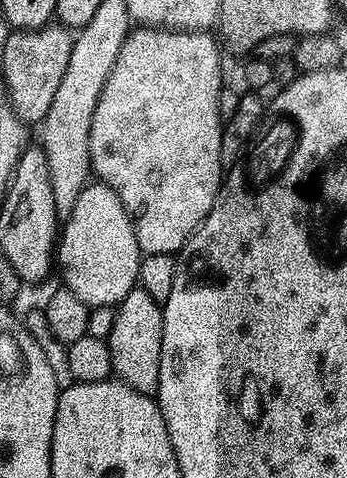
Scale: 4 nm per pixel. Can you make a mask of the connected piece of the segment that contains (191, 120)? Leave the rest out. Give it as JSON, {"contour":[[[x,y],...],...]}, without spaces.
{"contour":[[[155,27],[133,28],[129,32],[126,43],[122,43],[122,51],[118,51],[118,59],[102,87],[102,95],[98,99],[98,107],[94,107],[94,115],[90,123],[92,171],[103,184],[111,187],[114,195],[118,195],[118,199],[122,199],[122,207],[126,207],[128,218],[132,220],[134,235],[141,254],[179,254],[184,246],[187,245],[189,239],[195,235],[196,228],[206,219],[206,215],[210,215],[210,211],[216,202],[216,196],[220,194],[220,186],[226,173],[226,167],[220,161],[224,126],[218,115],[218,95],[222,88],[219,48],[221,49],[221,46],[218,44],[217,38],[208,31],[198,29],[158,29]]]}

